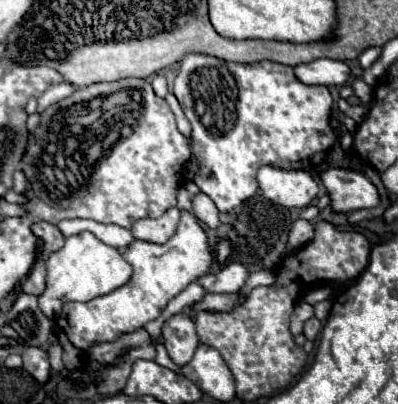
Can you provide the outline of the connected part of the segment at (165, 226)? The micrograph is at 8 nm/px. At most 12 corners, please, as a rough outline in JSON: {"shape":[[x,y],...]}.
{"shape":[[180,210],[144,218],[130,228],[138,240],[164,244],[176,232]]}

